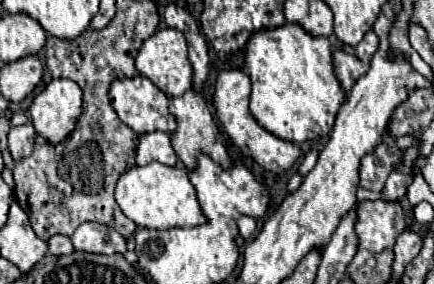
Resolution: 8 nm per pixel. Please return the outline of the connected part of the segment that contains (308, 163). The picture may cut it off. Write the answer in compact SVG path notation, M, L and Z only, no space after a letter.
M310 150L310 152L304 156L304 160L302 160L302 164L300 164L298 172L300 172L302 176L306 176L306 174L308 174L308 172L314 168L316 160L318 160L318 150Z

